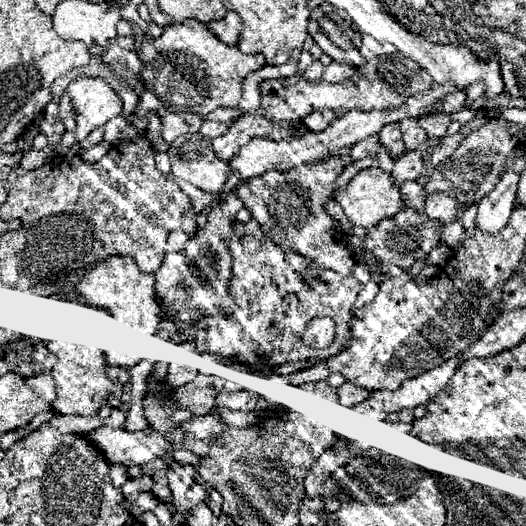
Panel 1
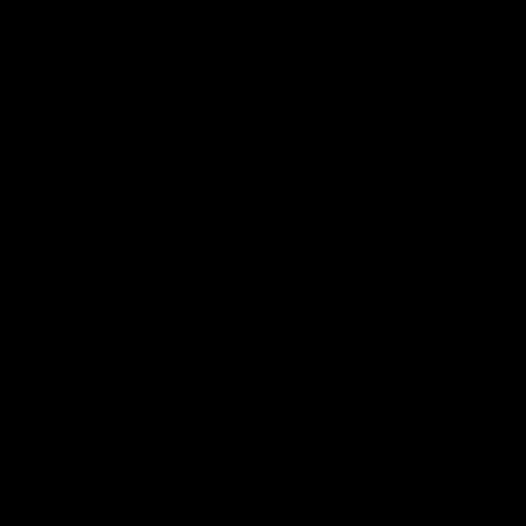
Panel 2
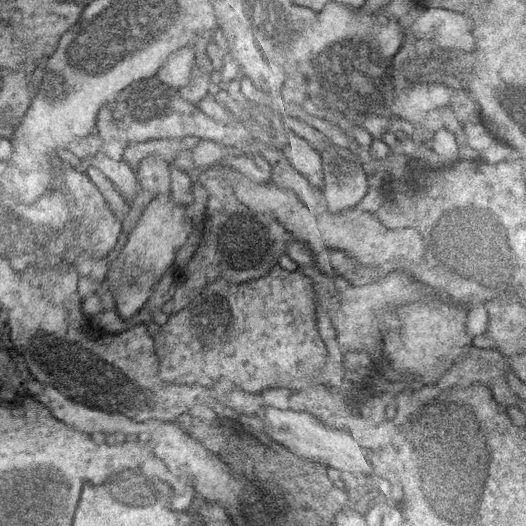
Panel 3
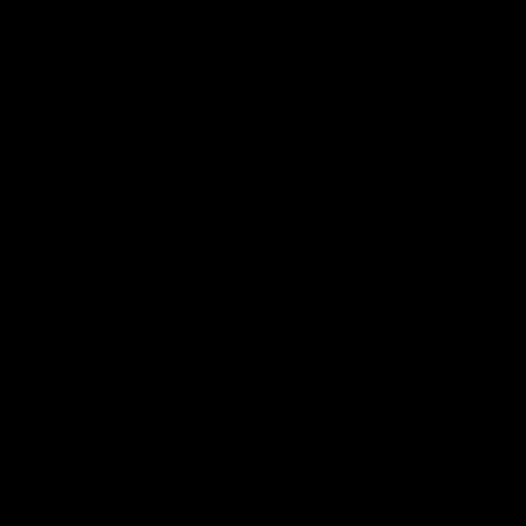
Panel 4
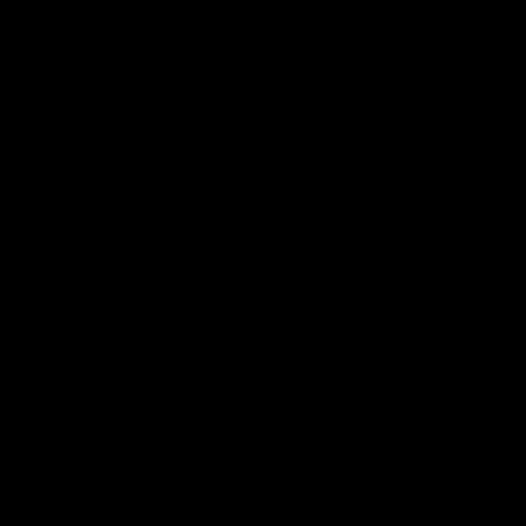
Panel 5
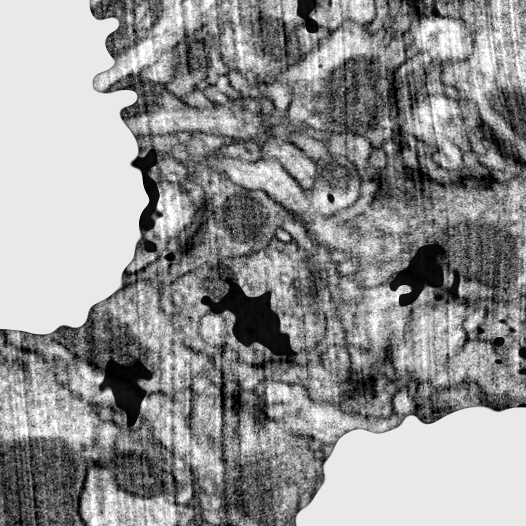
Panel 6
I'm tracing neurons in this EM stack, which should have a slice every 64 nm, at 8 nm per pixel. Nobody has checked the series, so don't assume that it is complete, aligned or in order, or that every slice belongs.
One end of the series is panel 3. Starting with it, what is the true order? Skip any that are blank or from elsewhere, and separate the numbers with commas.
3, 6, 1

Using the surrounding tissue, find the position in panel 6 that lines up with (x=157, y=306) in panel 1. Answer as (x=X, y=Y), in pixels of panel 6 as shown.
(x=367, y=315)

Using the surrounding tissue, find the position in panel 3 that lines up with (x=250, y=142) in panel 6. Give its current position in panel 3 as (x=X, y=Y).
(x=260, y=159)

